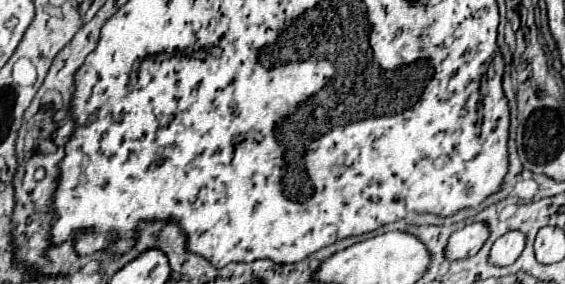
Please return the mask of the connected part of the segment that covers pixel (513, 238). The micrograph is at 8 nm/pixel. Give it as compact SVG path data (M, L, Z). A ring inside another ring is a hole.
M507 232L499 240L495 240L489 252L489 262L495 266L509 266L521 256L523 248L525 248L525 236L521 232Z

